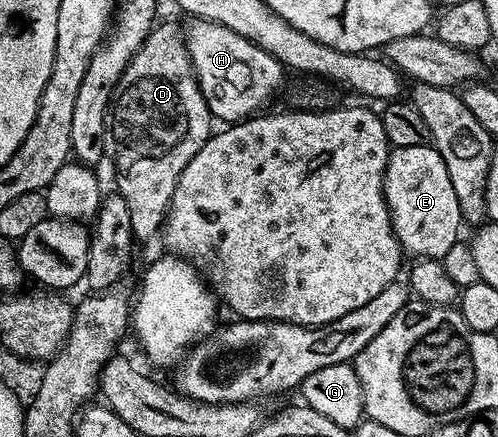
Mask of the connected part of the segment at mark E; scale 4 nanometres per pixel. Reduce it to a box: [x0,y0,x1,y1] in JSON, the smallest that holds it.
[383,145,464,259]

